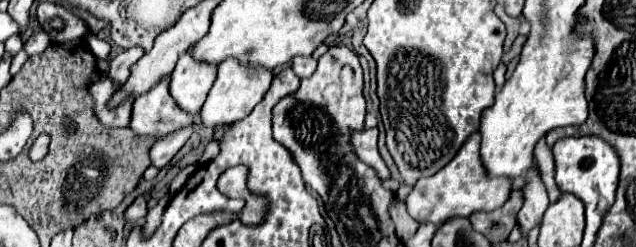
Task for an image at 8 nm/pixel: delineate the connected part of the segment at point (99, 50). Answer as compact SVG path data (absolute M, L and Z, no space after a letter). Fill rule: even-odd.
M88 35L86 41L88 41L88 45L90 45L90 51L92 51L96 57L100 57L100 59L106 59L106 57L108 57L110 45L108 45L106 41L102 41L102 39L94 37L94 35Z

